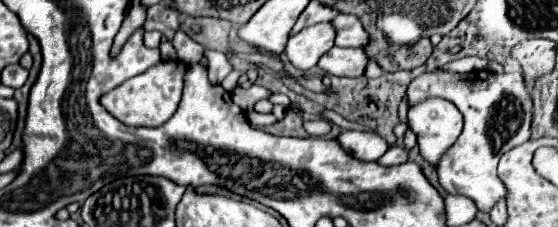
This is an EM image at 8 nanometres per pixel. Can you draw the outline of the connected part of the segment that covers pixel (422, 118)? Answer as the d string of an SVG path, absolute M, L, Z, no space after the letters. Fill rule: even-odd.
M426 98L408 108L408 126L418 138L420 154L436 166L440 154L460 136L462 118L450 100Z

